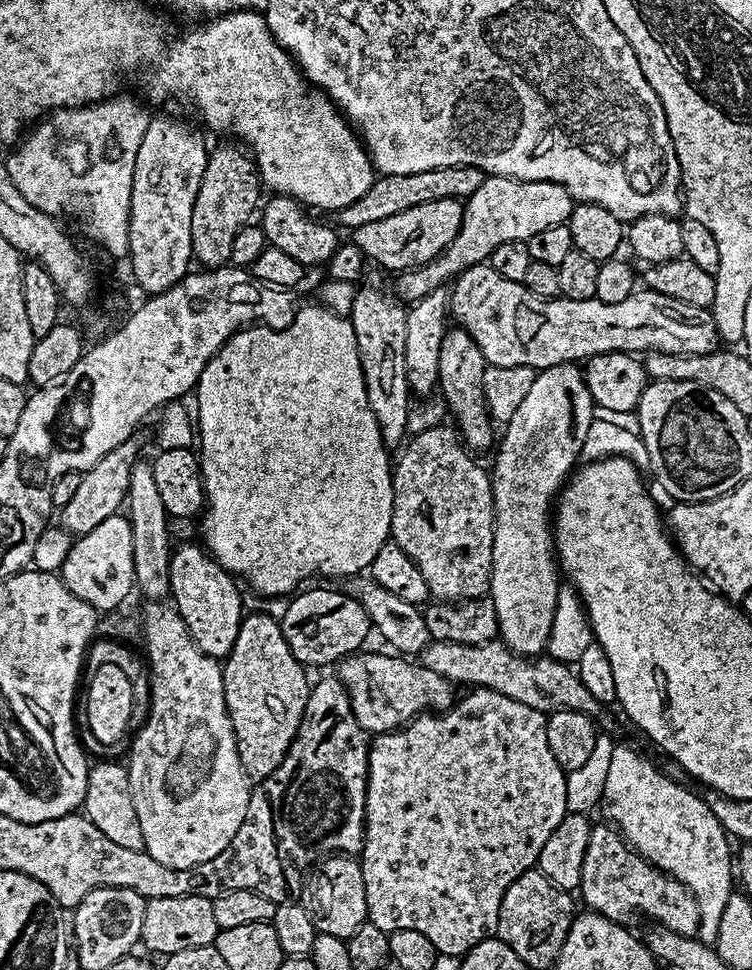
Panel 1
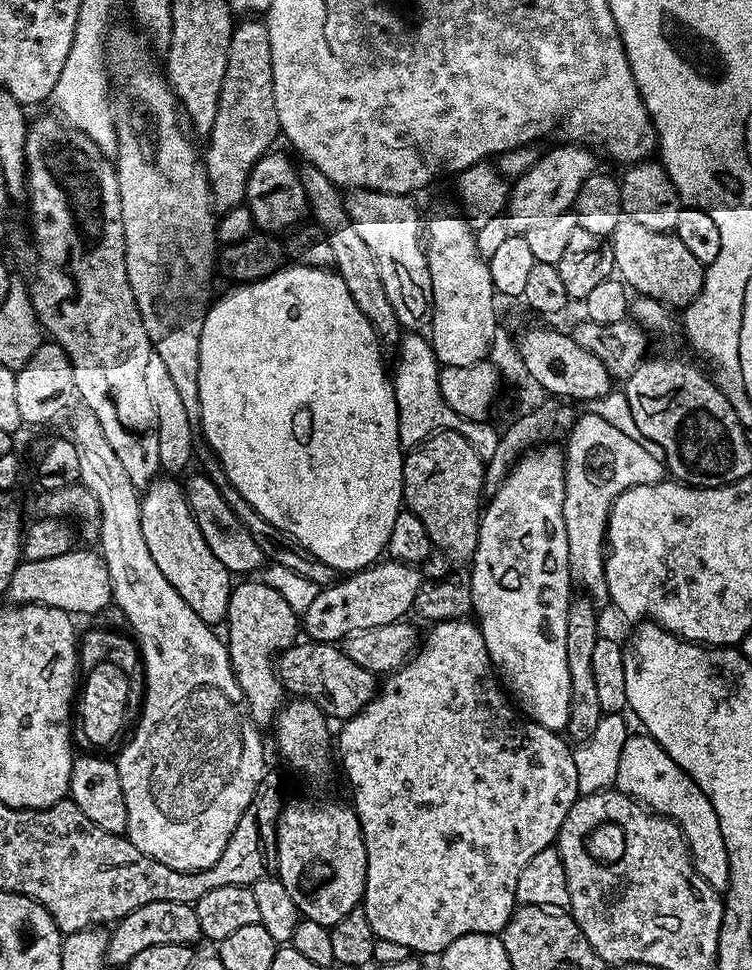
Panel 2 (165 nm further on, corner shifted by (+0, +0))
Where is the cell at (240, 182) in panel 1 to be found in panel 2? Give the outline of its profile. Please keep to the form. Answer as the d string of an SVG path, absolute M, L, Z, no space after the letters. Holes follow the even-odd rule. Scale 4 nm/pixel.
M244 18L232 29L230 54L226 54L226 78L218 98L218 114L214 114L212 132L206 137L208 152L203 153L212 206L223 214L244 204L246 182L250 170L273 147L281 135L278 110L274 106L274 74L270 54L268 25L260 18Z

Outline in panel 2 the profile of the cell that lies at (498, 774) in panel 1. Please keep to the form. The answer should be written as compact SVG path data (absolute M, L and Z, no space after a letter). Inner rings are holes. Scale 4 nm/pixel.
M471 619L462 620L442 620L431 625L432 628L428 632L428 637L423 637L422 647L405 662L399 669L391 673L383 683L379 685L378 691L374 699L368 703L356 716L351 716L349 720L343 721L341 732L338 732L338 760L344 763L344 772L348 775L348 780L352 783L352 800L356 810L356 816L360 819L362 826L362 834L366 842L366 886L364 887L364 898L362 907L366 918L370 918L370 926L374 930L377 939L389 939L392 942L398 942L409 948L412 954L421 954L420 952L433 952L439 954L447 950L450 942L458 942L458 938L462 938L466 934L500 934L503 933L508 919L516 911L518 903L516 901L515 887L518 885L518 876L522 868L530 862L530 858L538 854L544 848L553 847L554 841L560 835L560 827L562 822L566 822L566 814L570 814L570 806L574 806L574 802L580 796L578 788L577 767L574 766L573 749L570 747L569 741L565 739L559 732L551 732L546 730L546 726L536 724L527 716L521 714L514 707L513 701L506 695L505 689L502 687L501 681L497 679L498 673L493 665L491 658L486 650L486 642L482 638L479 627Z

